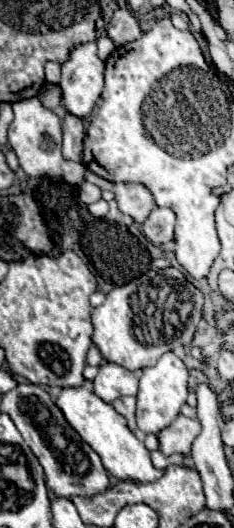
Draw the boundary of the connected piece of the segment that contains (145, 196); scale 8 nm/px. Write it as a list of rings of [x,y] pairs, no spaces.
[[[87,171],[87,181],[99,185],[101,189],[109,189],[115,193],[115,201],[119,203],[119,211],[133,217],[137,223],[143,223],[149,213],[157,207],[151,191],[139,183],[111,183],[101,177],[95,177]]]

